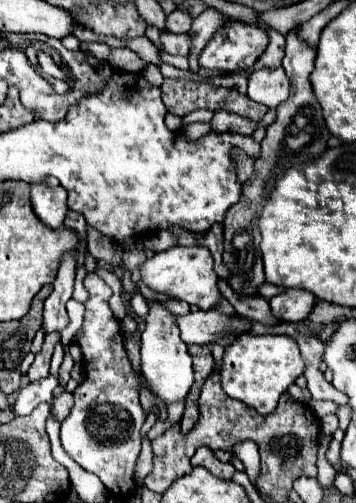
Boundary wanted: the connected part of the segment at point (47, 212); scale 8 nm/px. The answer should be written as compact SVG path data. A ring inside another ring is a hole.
M49 176L43 182L31 184L31 204L33 212L47 228L57 230L63 226L67 214L67 192L57 178Z

